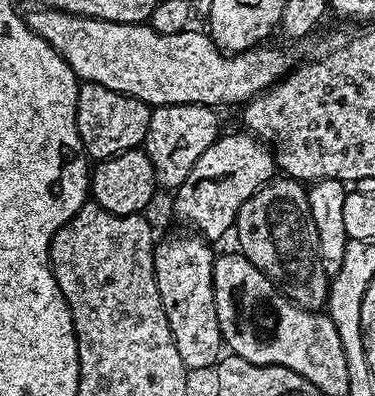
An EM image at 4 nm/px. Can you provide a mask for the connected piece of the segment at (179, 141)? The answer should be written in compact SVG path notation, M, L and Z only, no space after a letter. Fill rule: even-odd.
M160 105L151 112L144 148L152 159L154 174L164 190L176 191L188 179L188 171L220 136L218 117L208 105Z

